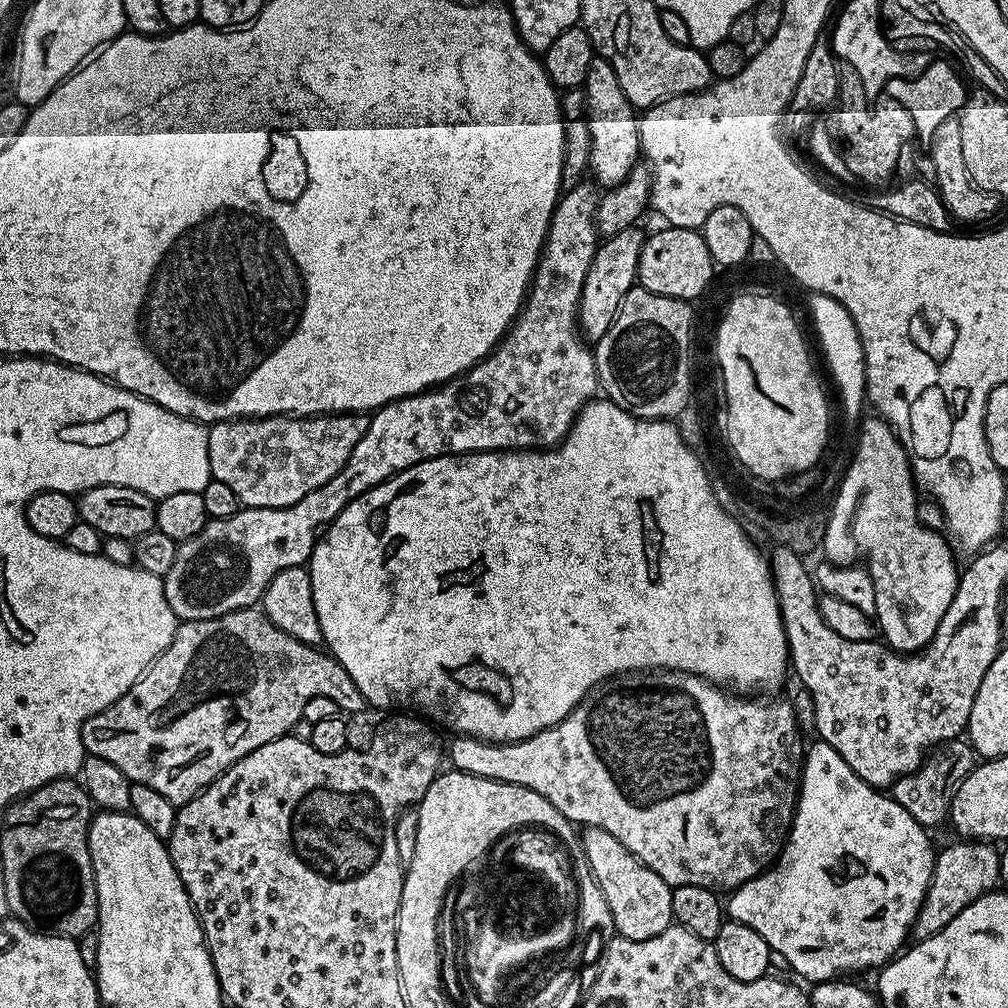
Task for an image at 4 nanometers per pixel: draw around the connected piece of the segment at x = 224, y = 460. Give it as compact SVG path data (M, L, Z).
M325 414L323 416L302 417L261 416L243 420L219 420L218 423L208 428L208 449L210 450L212 479L218 482L226 482L226 486L230 486L230 490L234 490L234 494L240 499L241 505L245 508L285 508L302 498L306 498L306 494L310 494L310 490L318 490L318 486L330 482L330 478L334 478L334 474L338 474L338 470L342 470L342 466L346 466L346 462L350 458L350 450L354 450L354 446L358 446L358 442L362 438L362 434L366 434L368 422L369 417L364 414Z

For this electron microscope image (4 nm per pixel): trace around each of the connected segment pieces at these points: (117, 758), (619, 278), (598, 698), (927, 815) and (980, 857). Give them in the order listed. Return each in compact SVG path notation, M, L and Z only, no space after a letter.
M256 606L239 608L237 612L222 614L218 618L185 620L177 627L170 646L166 646L166 650L162 650L159 658L136 679L129 692L122 694L122 698L115 700L106 710L91 713L88 719L81 723L85 753L89 756L106 758L106 762L114 762L114 766L118 766L118 770L122 770L122 774L126 774L126 778L133 784L151 786L152 789L158 790L158 794L170 798L170 802L174 805L188 804L199 792L209 788L227 768L234 766L234 762L246 758L246 754L258 750L258 746L266 746L266 742L274 742L280 736L289 735L295 729L297 722L304 719L306 702L310 702L310 698L315 696L330 698L336 703L337 709L344 714L365 711L366 705L362 694L358 686L354 686L350 674L346 674L344 667L327 651L321 650L320 653L316 651L313 645L298 642L298 638L278 630L278 626L274 626L274 622L270 622L263 611Z
M637 226L622 230L622 234L614 234L597 247L594 262L590 262L590 270L586 274L580 299L578 323L585 341L595 342L604 337L618 314L620 303L637 283L638 258L642 258L642 248L646 239L646 232L643 232L642 228Z
M649 670L647 672L629 672L623 676L614 676L610 680L604 680L597 688L591 688L582 698L582 702L578 702L578 706L574 706L574 710L570 710L570 714L566 714L566 718L562 718L562 722L558 722L554 726L550 726L546 730L542 730L538 734L534 734L525 740L519 740L513 744L491 744L489 740L479 740L473 736L457 735L452 745L447 745L446 756L452 759L451 767L457 772L465 772L466 774L474 774L478 778L486 778L487 780L497 780L498 782L506 782L507 784L517 784L526 790L534 790L534 794L542 794L542 798L546 798L546 802L550 802L550 806L554 806L554 810L558 810L567 820L572 821L573 825L583 826L584 828L601 828L606 834L614 834L614 838L618 838L618 842L622 842L622 846L626 846L626 850L630 850L630 854L634 854L646 866L650 866L650 870L654 870L654 874L658 874L658 878L662 878L662 882L666 882L668 887L676 889L680 886L702 886L713 890L731 890L741 888L746 882L750 882L755 876L762 872L768 871L776 862L777 856L784 851L784 842L788 839L788 829L792 827L792 817L796 815L796 802L800 795L800 777L804 767L804 753L806 751L806 740L803 740L802 730L796 725L796 715L792 709L791 703L785 700L772 700L776 698L745 698L740 694L733 694L731 691L725 690L710 681L702 679L701 676L695 676L689 672L670 672L667 670Z
M957 738L941 744L925 759L916 772L898 778L890 789L892 799L898 802L917 822L925 828L935 829L935 824L940 824L949 819L952 811L952 799L958 786L964 781L974 767L974 749L967 739Z
M963 838L955 842L957 844L948 844L936 852L930 886L926 890L924 904L920 907L914 925L916 940L925 940L938 934L938 930L958 918L958 914L962 914L966 906L970 906L1000 884L1000 848L995 843Z

